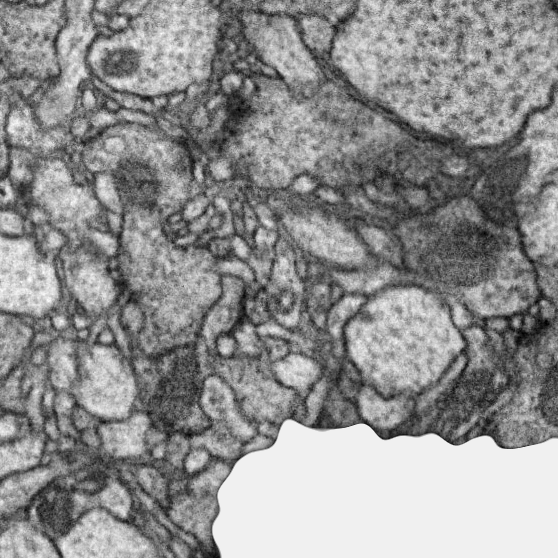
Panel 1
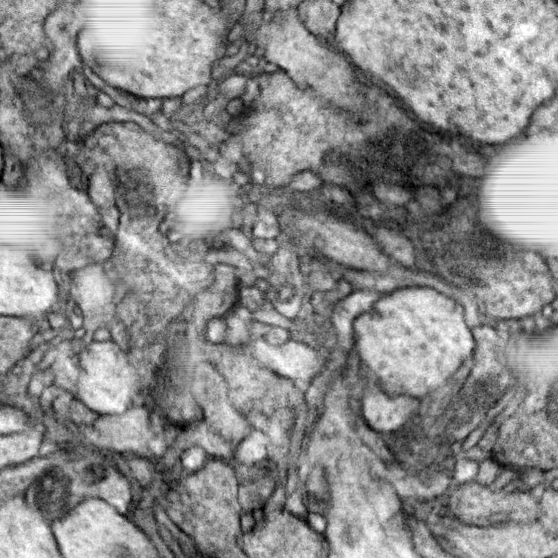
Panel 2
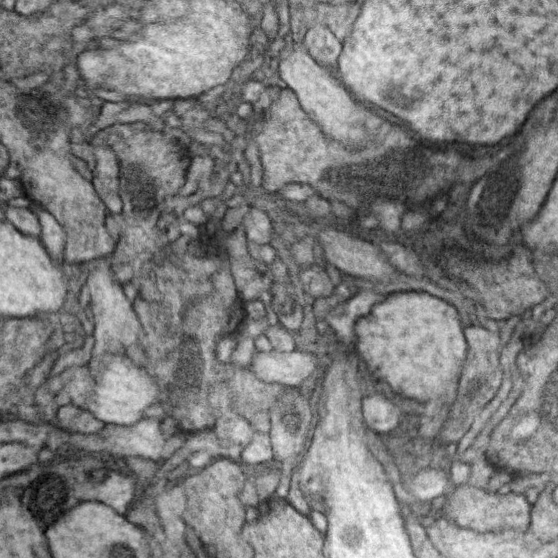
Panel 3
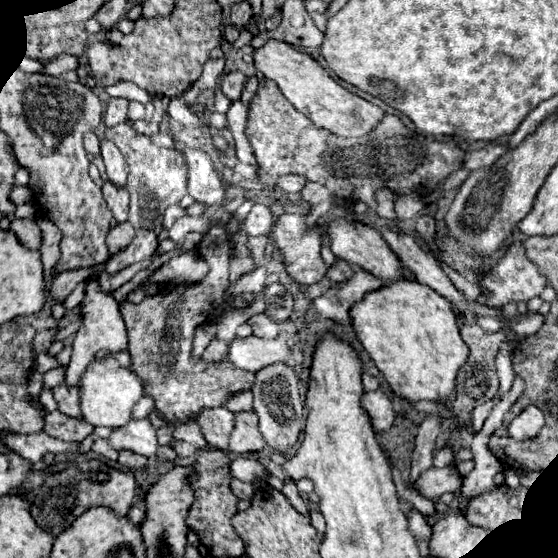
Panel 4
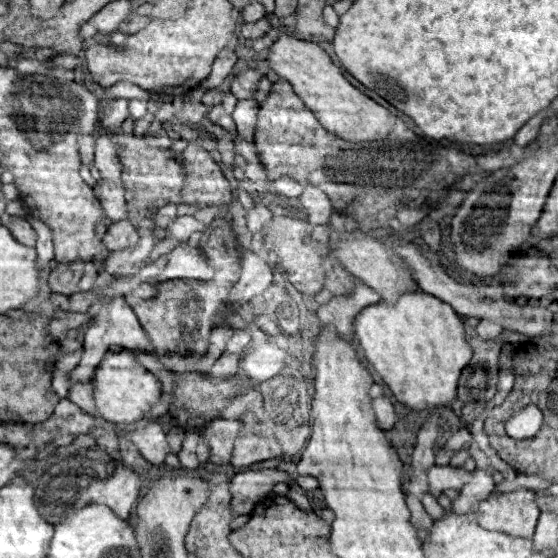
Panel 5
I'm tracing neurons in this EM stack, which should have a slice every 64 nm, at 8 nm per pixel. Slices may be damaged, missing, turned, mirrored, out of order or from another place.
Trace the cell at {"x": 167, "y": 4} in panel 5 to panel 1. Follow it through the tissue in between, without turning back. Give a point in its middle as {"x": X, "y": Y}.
{"x": 131, "y": 6}

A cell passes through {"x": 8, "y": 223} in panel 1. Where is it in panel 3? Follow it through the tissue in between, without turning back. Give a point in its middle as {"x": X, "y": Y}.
{"x": 23, "y": 219}

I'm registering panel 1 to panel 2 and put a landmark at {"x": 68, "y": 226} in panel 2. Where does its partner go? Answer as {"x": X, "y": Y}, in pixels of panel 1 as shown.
{"x": 72, "y": 219}

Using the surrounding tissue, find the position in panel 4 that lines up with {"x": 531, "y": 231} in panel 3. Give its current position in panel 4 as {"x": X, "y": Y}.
{"x": 521, "y": 223}

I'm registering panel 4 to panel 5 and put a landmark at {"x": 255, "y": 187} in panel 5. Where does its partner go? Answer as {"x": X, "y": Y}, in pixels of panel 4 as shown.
{"x": 252, "y": 186}

